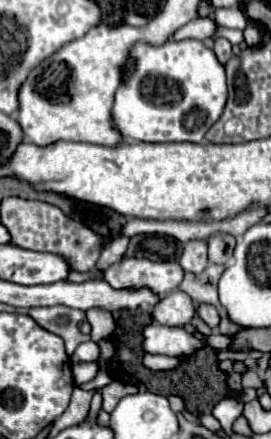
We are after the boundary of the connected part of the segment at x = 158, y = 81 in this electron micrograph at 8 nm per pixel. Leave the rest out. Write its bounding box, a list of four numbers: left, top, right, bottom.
[114,39,228,143]

